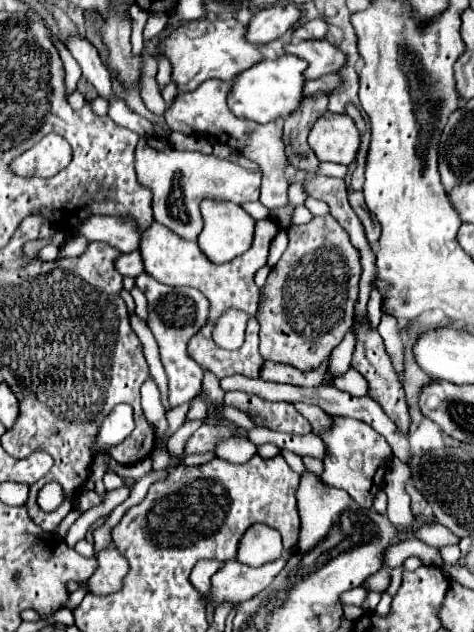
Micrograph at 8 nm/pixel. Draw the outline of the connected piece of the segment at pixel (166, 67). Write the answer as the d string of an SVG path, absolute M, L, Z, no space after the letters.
M166 59L158 61L158 75L156 75L156 83L160 87L160 91L170 83L170 63Z

